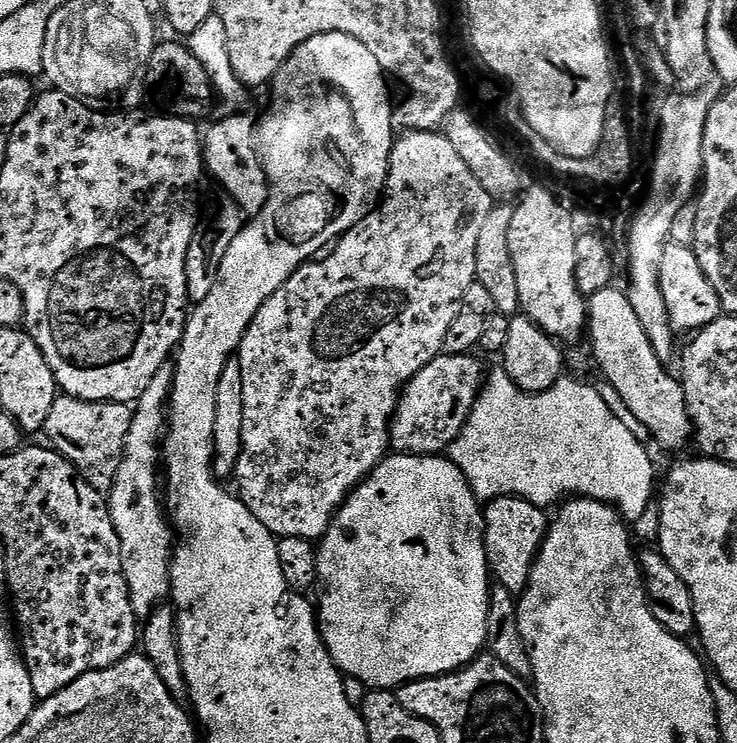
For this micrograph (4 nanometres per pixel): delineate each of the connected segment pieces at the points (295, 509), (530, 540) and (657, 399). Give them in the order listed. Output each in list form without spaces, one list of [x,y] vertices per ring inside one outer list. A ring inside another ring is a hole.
[[[409,132],[401,135],[392,145],[392,156],[388,160],[388,183],[382,199],[368,213],[368,217],[358,222],[344,233],[331,249],[332,256],[316,258],[304,264],[286,281],[274,295],[264,303],[262,310],[253,318],[238,349],[238,359],[242,366],[242,398],[244,418],[242,422],[243,447],[240,461],[234,475],[240,482],[238,495],[245,506],[277,538],[306,538],[319,541],[332,524],[332,519],[347,502],[348,496],[366,477],[373,472],[390,452],[392,418],[400,402],[405,385],[423,370],[435,356],[444,351],[446,330],[460,309],[466,290],[476,283],[476,251],[480,248],[480,235],[488,224],[492,212],[492,195],[474,178],[470,166],[462,162],[461,155],[454,150],[444,134],[434,132]]]
[[[499,496],[483,509],[488,571],[495,583],[514,594],[523,594],[526,590],[536,555],[544,545],[550,523],[549,517],[544,517],[544,512],[541,505],[531,504],[517,496]]]
[[[616,286],[598,290],[587,301],[588,326],[587,343],[592,343],[592,356],[598,367],[604,371],[603,379],[630,406],[630,411],[646,430],[650,430],[652,440],[660,443],[668,452],[680,452],[694,436],[692,419],[686,406],[684,385],[668,373],[669,369],[660,363],[642,322],[634,315],[634,306],[630,306],[627,291],[619,292]]]

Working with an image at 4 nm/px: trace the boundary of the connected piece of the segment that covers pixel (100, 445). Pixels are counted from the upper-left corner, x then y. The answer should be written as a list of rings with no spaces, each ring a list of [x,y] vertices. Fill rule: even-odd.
[[[57,395],[50,415],[46,417],[43,435],[48,436],[47,443],[51,445],[59,456],[64,456],[75,468],[80,476],[94,486],[94,490],[107,494],[114,486],[114,478],[118,478],[118,468],[124,457],[126,434],[130,434],[133,409],[126,404],[115,404],[109,400],[80,400],[76,396]]]

